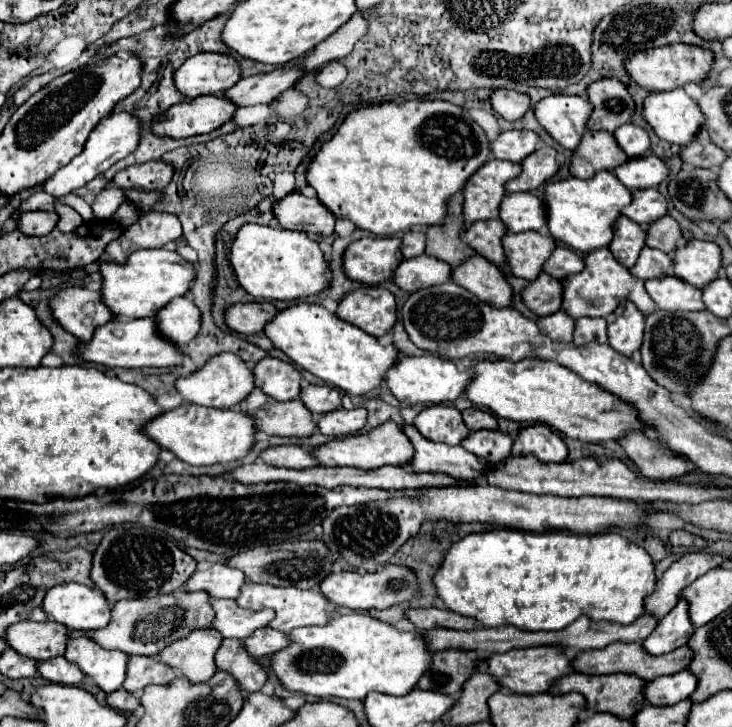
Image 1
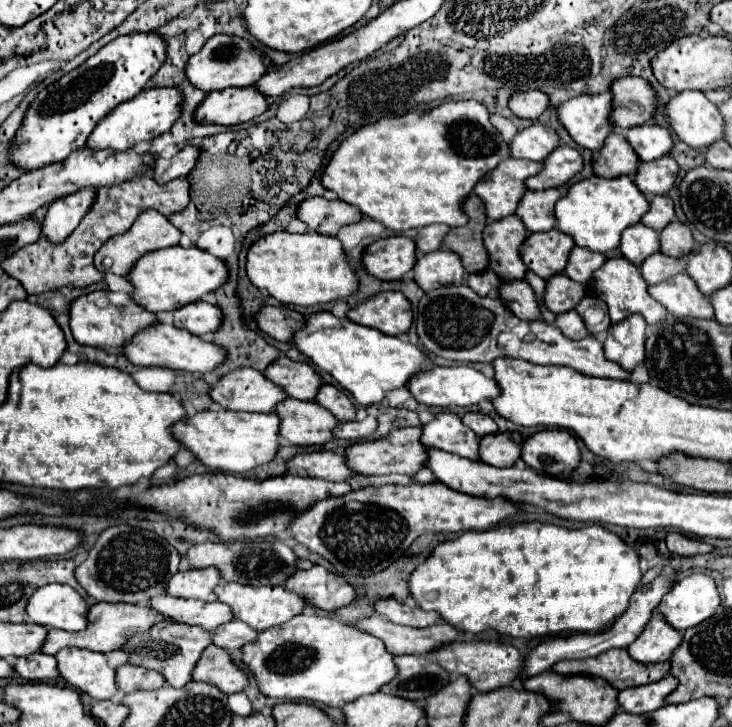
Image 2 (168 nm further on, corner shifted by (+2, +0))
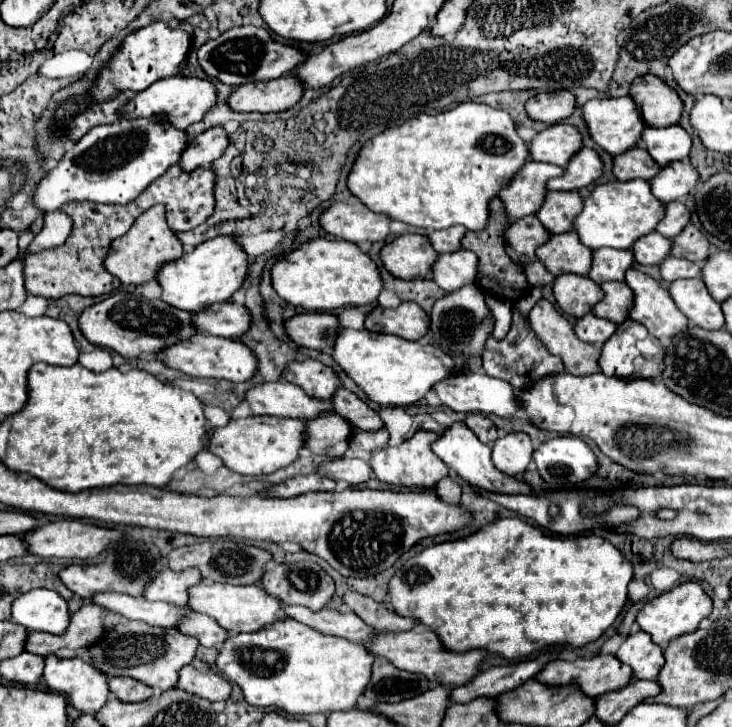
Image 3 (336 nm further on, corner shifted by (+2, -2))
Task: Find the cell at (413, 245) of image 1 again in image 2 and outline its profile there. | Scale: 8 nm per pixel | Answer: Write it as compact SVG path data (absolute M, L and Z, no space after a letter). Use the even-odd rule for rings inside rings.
M432 224L432 226L422 228L422 230L416 234L416 238L414 238L416 250L418 250L420 254L426 254L426 252L434 252L434 250L442 248L442 238L444 238L444 234L446 234L448 230L450 230L450 228L444 226L444 224L436 224L436 226Z

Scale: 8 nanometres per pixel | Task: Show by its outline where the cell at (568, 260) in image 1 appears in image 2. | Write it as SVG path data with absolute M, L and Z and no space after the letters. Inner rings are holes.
M574 246L572 252L570 252L570 258L568 258L568 264L562 270L562 274L572 278L574 282L588 284L592 280L592 272L598 270L604 264L604 260L606 260L604 254L586 252L586 248Z

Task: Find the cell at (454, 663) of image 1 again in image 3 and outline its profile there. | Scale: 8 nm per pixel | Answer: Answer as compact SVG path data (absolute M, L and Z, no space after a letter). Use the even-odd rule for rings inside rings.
M376 658L372 664L372 678L364 690L364 698L376 702L400 702L428 690L428 680L420 674L410 674L390 666L386 658Z

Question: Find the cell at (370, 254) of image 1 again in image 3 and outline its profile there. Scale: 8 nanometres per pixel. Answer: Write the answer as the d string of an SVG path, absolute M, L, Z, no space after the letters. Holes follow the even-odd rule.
M404 234L398 236L396 240L392 240L390 244L386 244L382 248L382 262L386 266L386 270L402 280L412 280L412 278L428 278L432 264L436 262L438 252L430 246L430 240L426 236L420 234Z

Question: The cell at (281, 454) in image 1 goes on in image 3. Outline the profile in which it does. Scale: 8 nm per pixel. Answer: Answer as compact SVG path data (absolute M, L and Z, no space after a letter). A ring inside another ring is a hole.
M334 458L320 464L318 474L332 480L346 480L348 484L364 484L372 478L372 468L360 458Z

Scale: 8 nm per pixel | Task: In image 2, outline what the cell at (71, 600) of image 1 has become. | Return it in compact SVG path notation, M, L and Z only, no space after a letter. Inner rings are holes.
M46 584L28 600L26 614L32 622L46 628L78 632L88 624L90 602L66 584Z

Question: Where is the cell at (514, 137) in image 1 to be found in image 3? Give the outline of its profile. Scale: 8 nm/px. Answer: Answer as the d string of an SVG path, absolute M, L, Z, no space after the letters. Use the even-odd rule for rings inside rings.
M562 122L542 130L528 146L534 160L554 160L552 164L568 166L570 158L582 148L582 134L578 128Z

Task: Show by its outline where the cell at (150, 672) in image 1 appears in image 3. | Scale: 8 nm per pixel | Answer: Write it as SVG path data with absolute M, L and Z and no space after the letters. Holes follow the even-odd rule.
M112 678L108 686L110 692L122 702L144 702L152 696L152 688L134 678Z

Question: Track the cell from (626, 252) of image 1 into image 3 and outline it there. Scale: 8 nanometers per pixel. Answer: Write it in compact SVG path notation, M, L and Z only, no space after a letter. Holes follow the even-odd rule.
M654 232L646 234L646 238L638 238L632 252L636 256L636 262L640 264L660 264L670 256L672 240Z

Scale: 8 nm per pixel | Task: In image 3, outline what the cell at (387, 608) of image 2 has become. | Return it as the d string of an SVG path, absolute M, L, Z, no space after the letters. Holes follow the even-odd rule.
M346 592L342 600L354 614L358 614L368 626L372 626L378 632L402 632L402 630L412 630L414 626L412 618L402 618L392 610L382 608L372 598L366 598L358 592Z

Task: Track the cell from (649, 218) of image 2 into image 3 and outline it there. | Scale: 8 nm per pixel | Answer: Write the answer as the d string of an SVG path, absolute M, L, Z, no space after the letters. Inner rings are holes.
M682 202L666 204L666 216L658 224L658 232L666 238L676 238L690 224L690 210Z

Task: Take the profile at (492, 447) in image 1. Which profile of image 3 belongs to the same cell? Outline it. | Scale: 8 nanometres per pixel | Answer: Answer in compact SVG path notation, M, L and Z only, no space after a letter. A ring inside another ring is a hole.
M512 432L492 444L494 466L508 476L522 476L532 460L532 442L524 432Z

